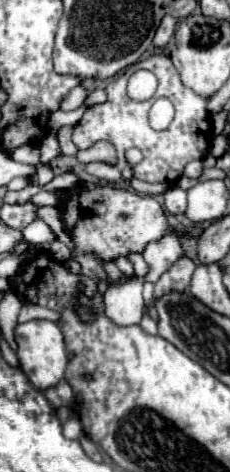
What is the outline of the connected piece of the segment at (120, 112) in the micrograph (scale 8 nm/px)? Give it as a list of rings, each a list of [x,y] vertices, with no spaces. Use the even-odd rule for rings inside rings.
[[[163,52],[151,54],[147,60],[141,60],[141,62],[133,64],[133,66],[129,66],[117,80],[111,80],[107,84],[105,94],[107,94],[107,102],[87,108],[83,118],[81,118],[81,122],[73,130],[73,142],[75,142],[77,148],[89,148],[99,140],[107,140],[117,148],[117,156],[119,156],[117,166],[115,164],[113,166],[111,164],[103,164],[103,162],[87,164],[85,170],[91,176],[101,178],[101,180],[105,180],[109,184],[119,184],[121,170],[127,166],[125,152],[131,146],[135,146],[135,148],[139,148],[143,152],[143,162],[135,166],[135,178],[145,180],[145,182],[173,184],[173,182],[177,182],[181,178],[183,168],[185,168],[187,162],[203,160],[207,156],[207,150],[209,150],[209,144],[211,144],[211,114],[207,112],[209,98],[203,98],[203,96],[195,94],[193,90],[189,90],[189,88],[185,88],[181,84],[179,72],[173,66],[169,54],[163,54]],[[141,68],[151,70],[159,78],[159,88],[157,88],[157,92],[155,92],[155,96],[151,100],[135,102],[135,100],[131,100],[127,96],[125,86],[127,86],[127,78],[131,76],[131,72],[141,70]],[[159,96],[165,96],[175,104],[175,118],[173,118],[171,126],[165,128],[163,132],[153,130],[149,126],[149,118],[147,118],[151,104]]]

